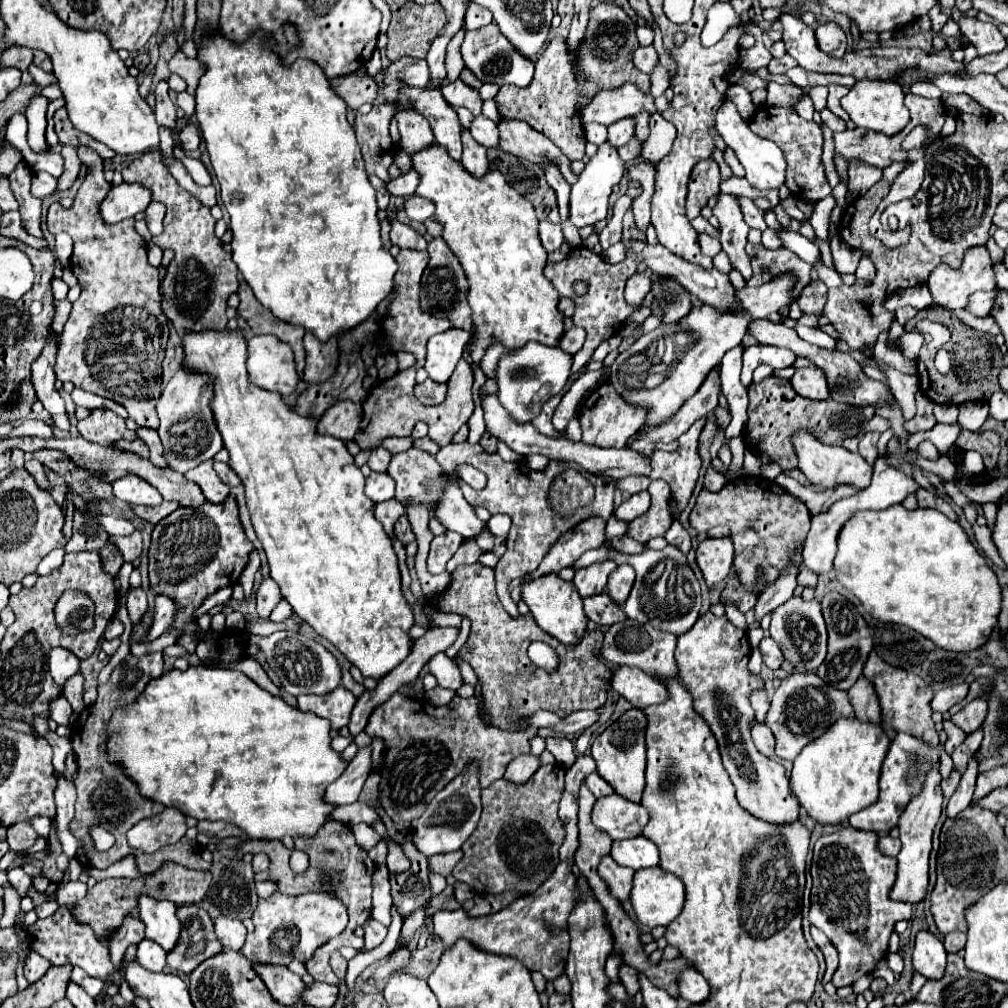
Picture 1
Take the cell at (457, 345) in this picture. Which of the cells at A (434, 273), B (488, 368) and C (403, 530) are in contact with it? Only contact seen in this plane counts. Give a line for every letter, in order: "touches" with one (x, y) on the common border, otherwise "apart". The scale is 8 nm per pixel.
A: touches (462, 329)
B: apart
C: apart

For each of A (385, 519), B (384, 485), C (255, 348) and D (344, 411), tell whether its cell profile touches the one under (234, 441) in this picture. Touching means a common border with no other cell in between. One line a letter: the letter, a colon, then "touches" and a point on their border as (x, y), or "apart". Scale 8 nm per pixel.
A: touches (380, 523)
B: touches (365, 494)
C: touches (248, 375)
D: touches (327, 435)

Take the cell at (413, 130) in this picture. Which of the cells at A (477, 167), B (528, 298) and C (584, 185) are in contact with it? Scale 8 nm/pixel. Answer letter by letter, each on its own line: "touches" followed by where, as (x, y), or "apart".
A: apart
B: touches (422, 149)
C: apart

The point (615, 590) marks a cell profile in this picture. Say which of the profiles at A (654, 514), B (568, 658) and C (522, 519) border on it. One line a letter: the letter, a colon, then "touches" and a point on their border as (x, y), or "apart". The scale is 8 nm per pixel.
A: apart
B: apart
C: apart

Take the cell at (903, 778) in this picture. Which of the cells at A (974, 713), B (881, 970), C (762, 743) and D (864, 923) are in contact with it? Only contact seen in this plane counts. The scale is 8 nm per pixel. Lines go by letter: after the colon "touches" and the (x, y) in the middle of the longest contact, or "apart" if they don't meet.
A: apart
B: apart
C: apart
D: touches (863, 829)

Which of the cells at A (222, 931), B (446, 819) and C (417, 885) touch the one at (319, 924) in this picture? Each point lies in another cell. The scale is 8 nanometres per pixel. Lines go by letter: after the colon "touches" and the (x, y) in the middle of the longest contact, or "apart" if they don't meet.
A: touches (244, 941)
B: apart
C: apart

